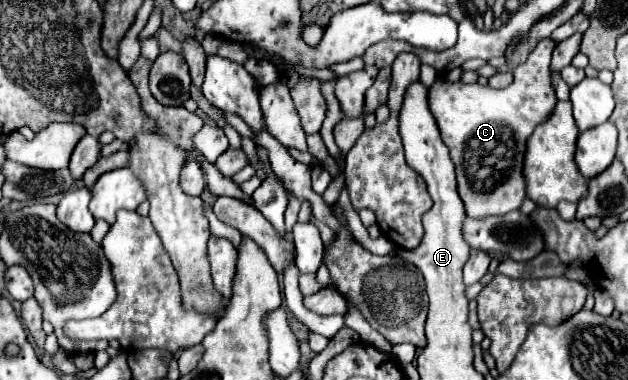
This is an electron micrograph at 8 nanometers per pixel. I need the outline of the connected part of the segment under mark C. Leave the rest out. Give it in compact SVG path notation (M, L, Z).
M550 39L540 41L528 61L514 69L514 81L506 89L482 87L478 83L448 85L440 79L430 87L430 111L436 123L442 123L442 141L450 149L450 159L456 165L458 193L468 217L506 215L508 211L520 209L526 199L526 141L536 125L548 121L558 103L550 81L550 57L554 47Z

